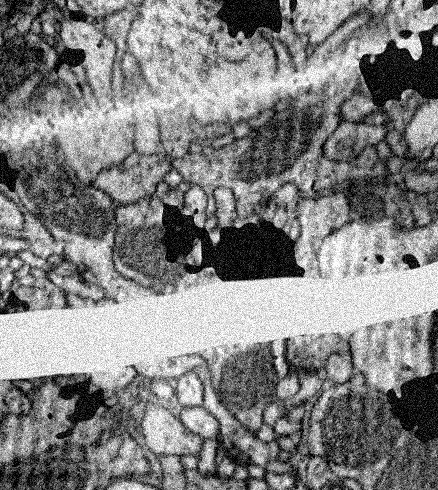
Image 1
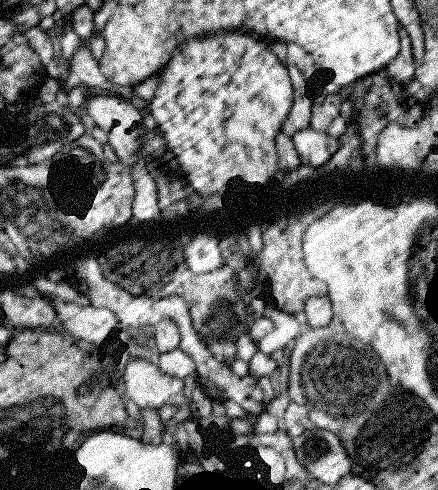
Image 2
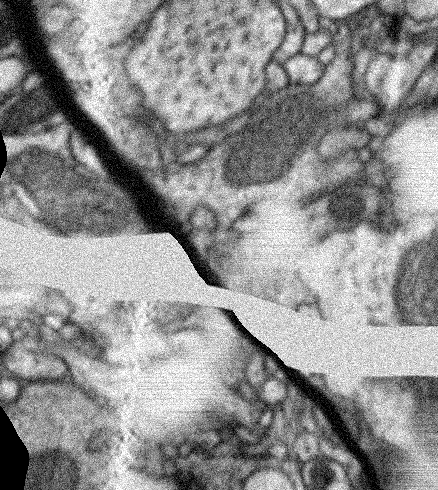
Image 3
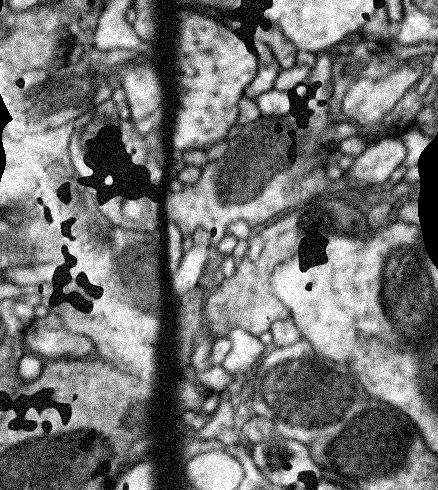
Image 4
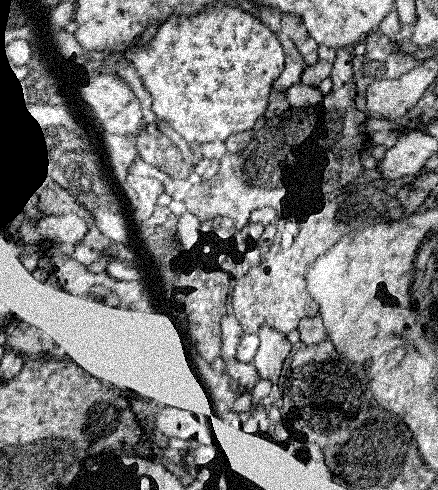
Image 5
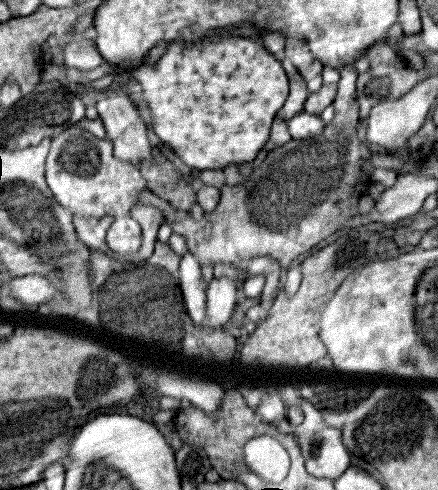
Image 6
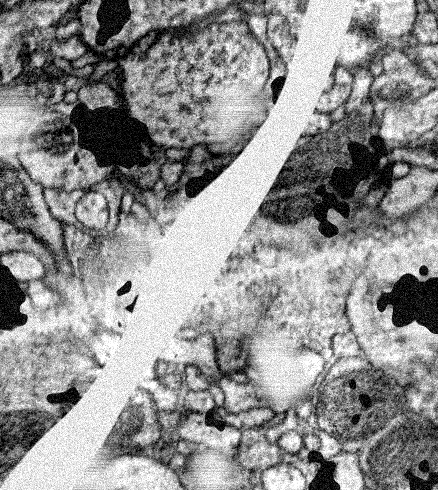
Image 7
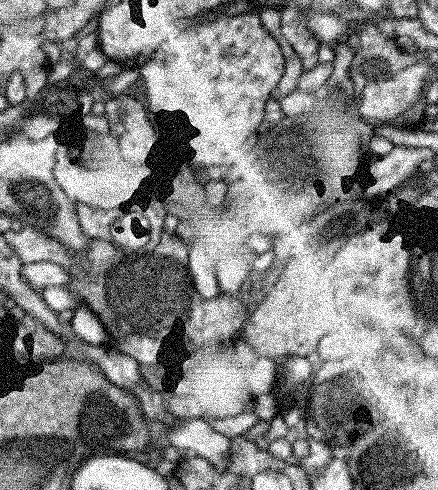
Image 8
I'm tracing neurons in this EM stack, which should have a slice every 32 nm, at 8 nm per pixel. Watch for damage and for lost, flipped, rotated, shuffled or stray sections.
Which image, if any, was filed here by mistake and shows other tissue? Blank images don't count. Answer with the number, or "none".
none

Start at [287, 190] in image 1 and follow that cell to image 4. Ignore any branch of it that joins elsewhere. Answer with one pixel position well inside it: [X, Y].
[241, 231]

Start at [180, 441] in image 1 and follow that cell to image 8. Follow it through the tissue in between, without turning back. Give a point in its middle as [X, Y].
[214, 448]

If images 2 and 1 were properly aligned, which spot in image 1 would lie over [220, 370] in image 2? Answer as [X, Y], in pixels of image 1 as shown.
[243, 433]

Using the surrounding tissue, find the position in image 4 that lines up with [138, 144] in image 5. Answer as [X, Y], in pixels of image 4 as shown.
[154, 148]

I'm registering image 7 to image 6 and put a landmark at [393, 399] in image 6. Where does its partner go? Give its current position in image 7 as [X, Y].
[410, 426]

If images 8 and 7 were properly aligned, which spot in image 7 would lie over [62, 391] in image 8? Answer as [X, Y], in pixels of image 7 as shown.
[51, 373]

